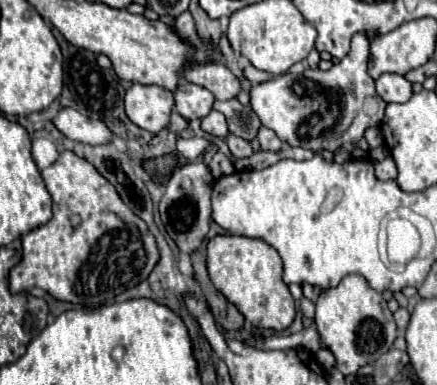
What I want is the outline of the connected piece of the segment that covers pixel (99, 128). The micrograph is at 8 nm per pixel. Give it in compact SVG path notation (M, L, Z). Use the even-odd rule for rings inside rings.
M59 108L59 112L49 120L69 140L93 146L113 140L113 134L109 134L109 128L101 120L91 120L89 116L83 116L73 108Z

